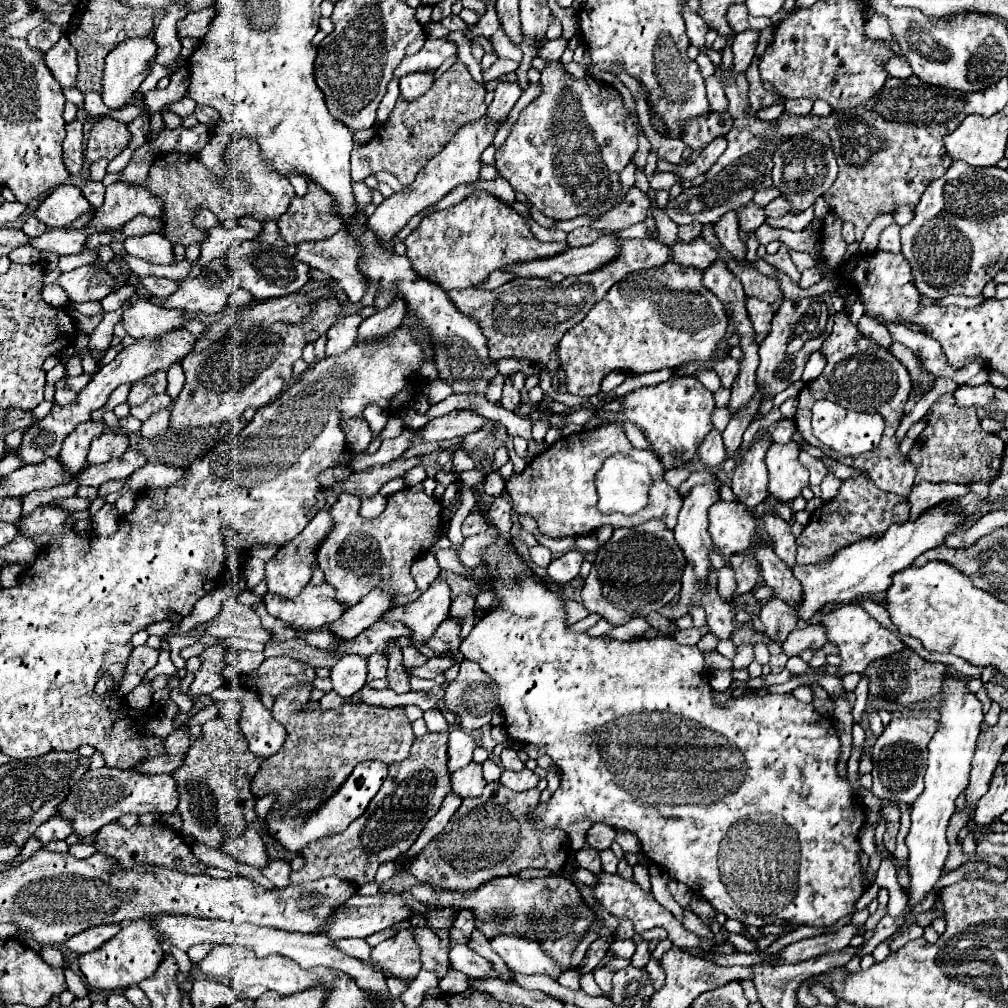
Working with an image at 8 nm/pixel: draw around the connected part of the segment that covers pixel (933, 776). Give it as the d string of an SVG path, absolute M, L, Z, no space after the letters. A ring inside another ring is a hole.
M946 678L944 682L944 706L940 708L940 728L928 744L928 768L924 776L924 792L912 804L912 826L906 836L908 846L908 874L910 888L906 892L908 906L914 908L926 900L942 878L944 860L948 856L948 824L954 816L954 800L968 788L974 746L984 720L982 704L974 694L966 692L966 684L960 680Z

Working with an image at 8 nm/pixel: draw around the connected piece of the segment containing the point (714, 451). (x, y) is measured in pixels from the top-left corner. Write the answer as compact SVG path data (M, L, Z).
M712 430L704 438L702 446L698 448L698 460L708 468L716 468L724 458L726 458L726 452L722 444L722 434L718 430Z

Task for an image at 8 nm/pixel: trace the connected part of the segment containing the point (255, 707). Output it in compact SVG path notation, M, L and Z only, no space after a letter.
M234 684L230 688L236 692L236 698L244 704L242 732L248 740L248 748L262 758L276 754L286 740L284 724L272 718L270 710L262 706L260 698L254 692L248 692L248 688Z

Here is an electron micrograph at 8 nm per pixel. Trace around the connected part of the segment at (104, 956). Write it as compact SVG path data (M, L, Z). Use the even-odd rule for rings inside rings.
M142 918L124 926L116 936L112 936L100 948L82 954L78 958L78 966L86 976L90 988L116 992L116 990L126 990L130 986L138 986L142 980L150 978L152 972L156 970L156 964L160 964L160 956L164 956L160 936L156 936L156 932L152 932L152 928L148 928L148 924L144 924Z

